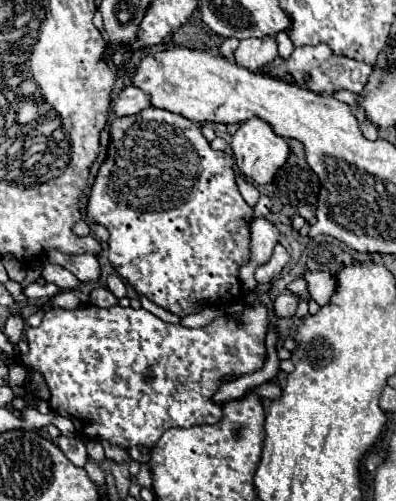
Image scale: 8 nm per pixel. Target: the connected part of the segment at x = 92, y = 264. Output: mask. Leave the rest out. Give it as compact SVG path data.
M51 250L45 254L45 260L59 264L73 272L81 282L97 282L101 276L101 268L97 262L97 256L93 254L81 254L81 256L65 256L57 250Z

